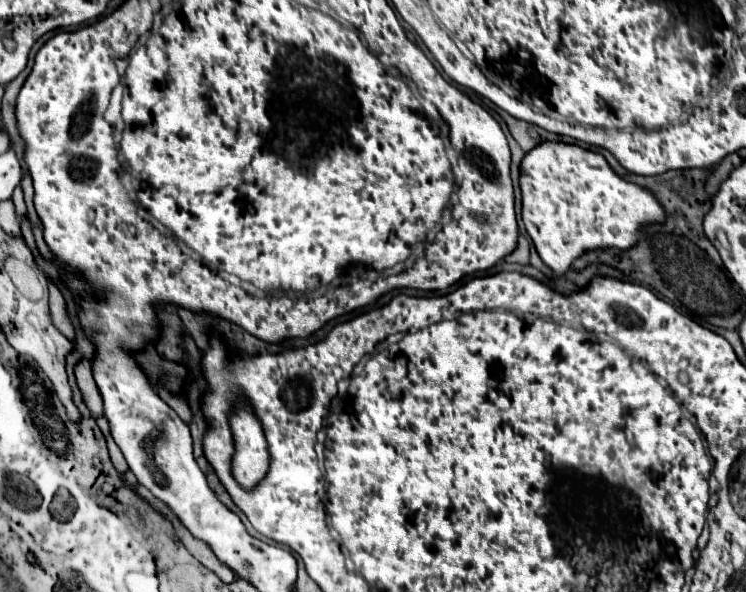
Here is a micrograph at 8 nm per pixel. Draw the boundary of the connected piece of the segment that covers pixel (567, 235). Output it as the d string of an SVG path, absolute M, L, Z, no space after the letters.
M543 141L531 149L521 161L521 193L523 193L523 223L529 237L535 243L535 249L543 263L555 273L555 277L565 277L573 267L573 261L595 249L617 249L627 251L637 245L637 233L641 227L665 223L667 211L653 197L647 187L629 183L619 177L601 153L583 149L573 143L563 141Z

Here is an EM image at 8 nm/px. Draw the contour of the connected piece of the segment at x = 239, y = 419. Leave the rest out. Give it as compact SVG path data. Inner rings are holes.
M241 403L239 411L231 417L231 429L237 445L233 457L233 475L245 489L253 489L267 473L269 453L261 423L251 413L247 403Z

